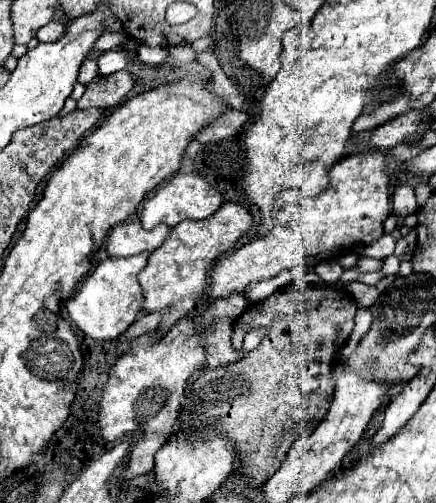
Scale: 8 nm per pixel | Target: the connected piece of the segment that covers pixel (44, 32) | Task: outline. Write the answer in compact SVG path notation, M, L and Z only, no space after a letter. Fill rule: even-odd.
M50 21L48 25L44 25L38 31L38 39L40 39L40 43L52 43L52 41L58 41L64 35L64 31L66 31L66 27L62 23Z

